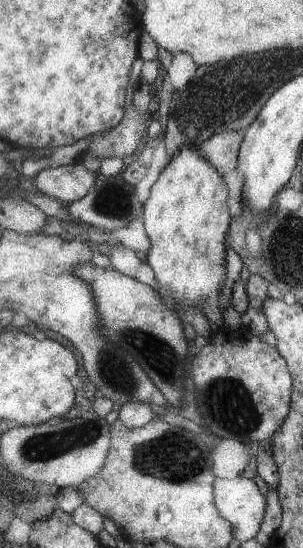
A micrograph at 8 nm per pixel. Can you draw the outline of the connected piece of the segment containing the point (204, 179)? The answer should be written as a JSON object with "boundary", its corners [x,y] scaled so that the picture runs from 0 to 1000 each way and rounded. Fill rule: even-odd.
{"boundary":[[[607,266],[561,285],[561,296],[525,314],[495,345],[495,359],[469,376],[469,401],[475,420],[492,434],[498,449],[485,464],[469,471],[472,478],[498,487],[512,500],[512,511],[525,522],[551,522],[571,553],[620,549],[634,558],[660,558],[657,564],[696,588],[723,591],[729,573],[710,566],[706,553],[723,544],[723,529],[743,511],[743,420],[756,412],[756,391],[749,391],[749,343],[736,332],[736,319],[723,318],[650,274],[650,266]]]}

